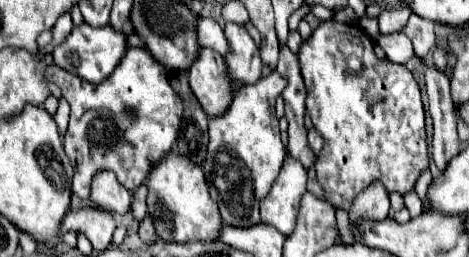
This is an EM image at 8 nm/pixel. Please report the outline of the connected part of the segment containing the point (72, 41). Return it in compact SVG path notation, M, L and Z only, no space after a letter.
M82 22L80 26L74 26L72 32L66 36L66 40L62 44L58 44L52 52L54 62L58 68L80 76L88 82L102 82L106 76L112 74L112 70L116 68L116 64L120 62L120 58L126 52L126 38L118 32L114 32L114 28L106 26L106 28L90 28L90 24Z

